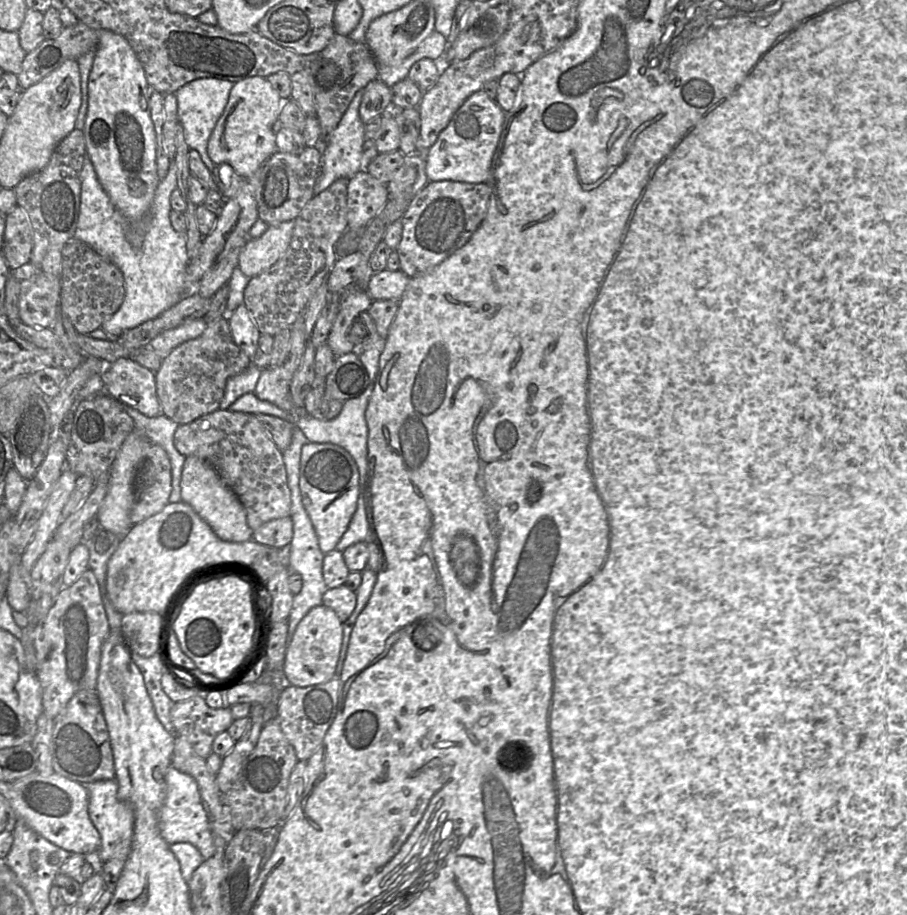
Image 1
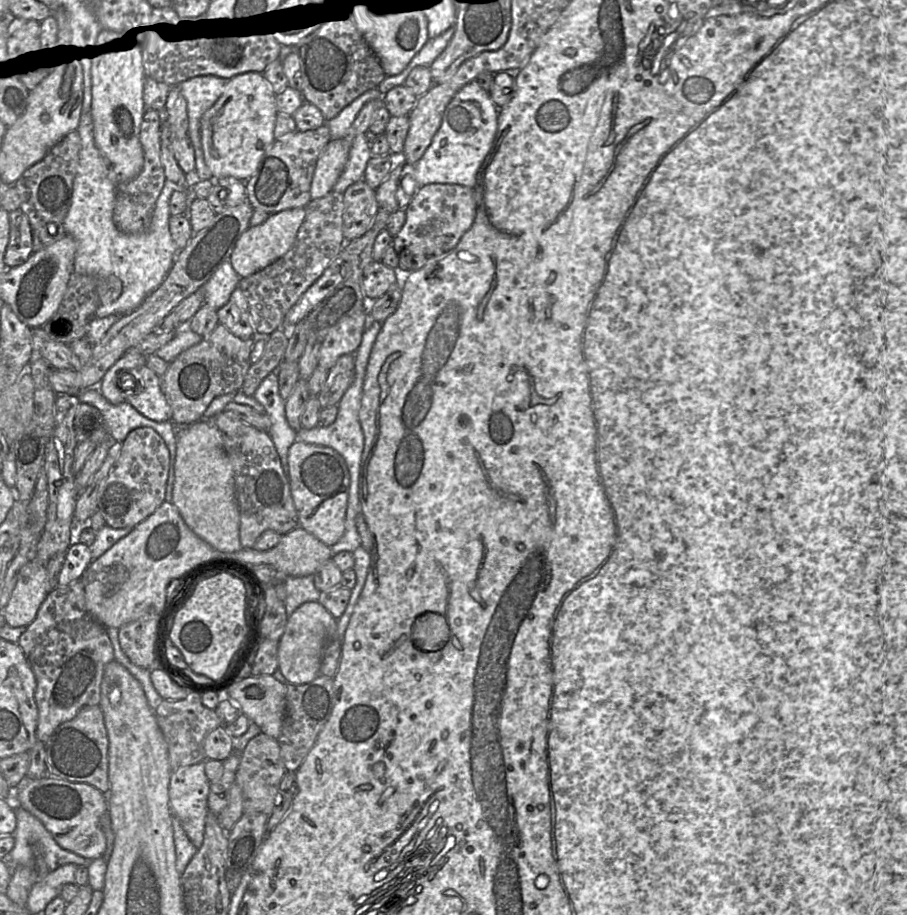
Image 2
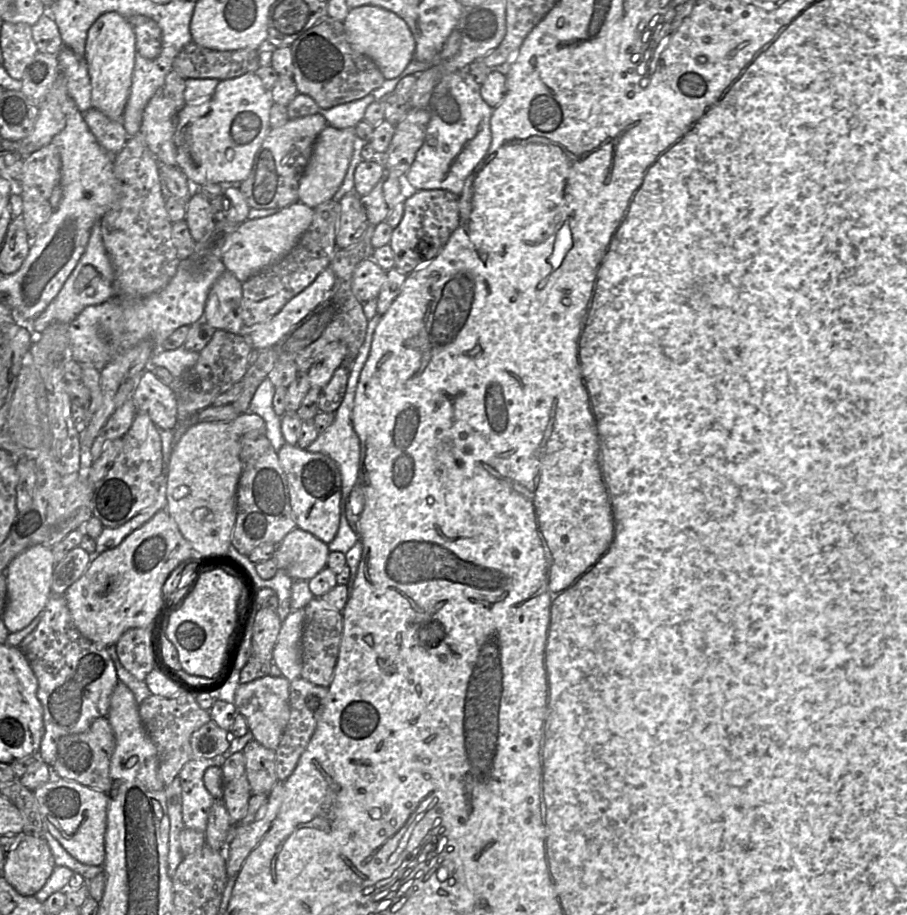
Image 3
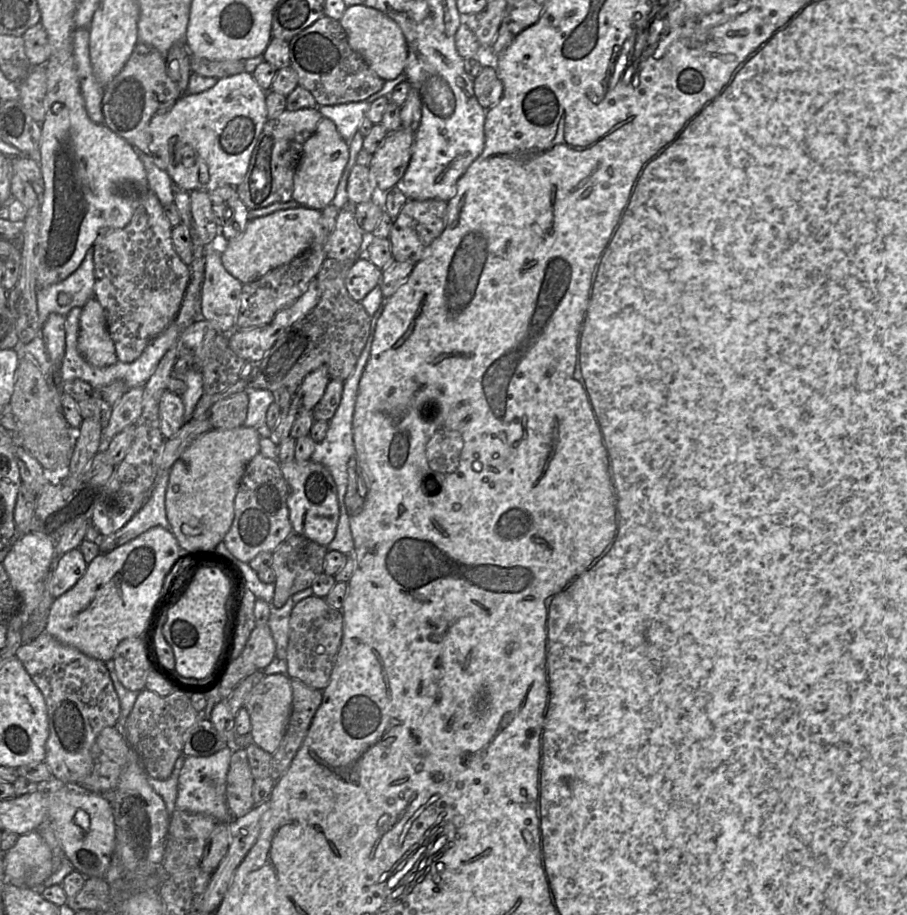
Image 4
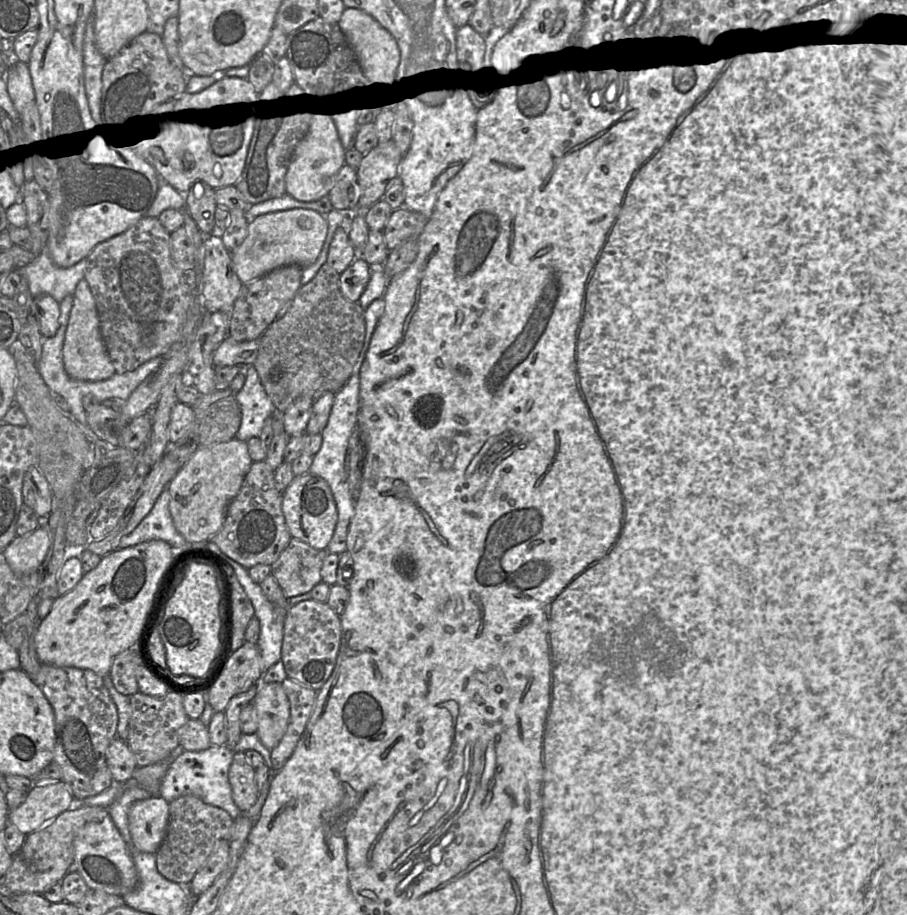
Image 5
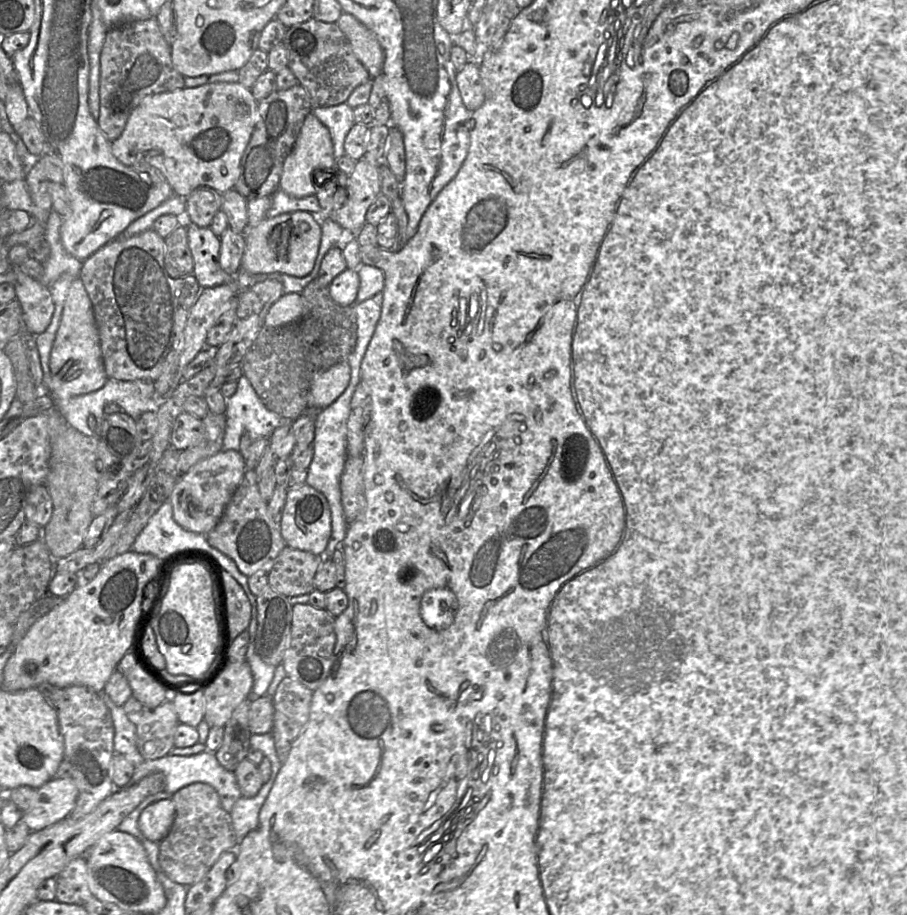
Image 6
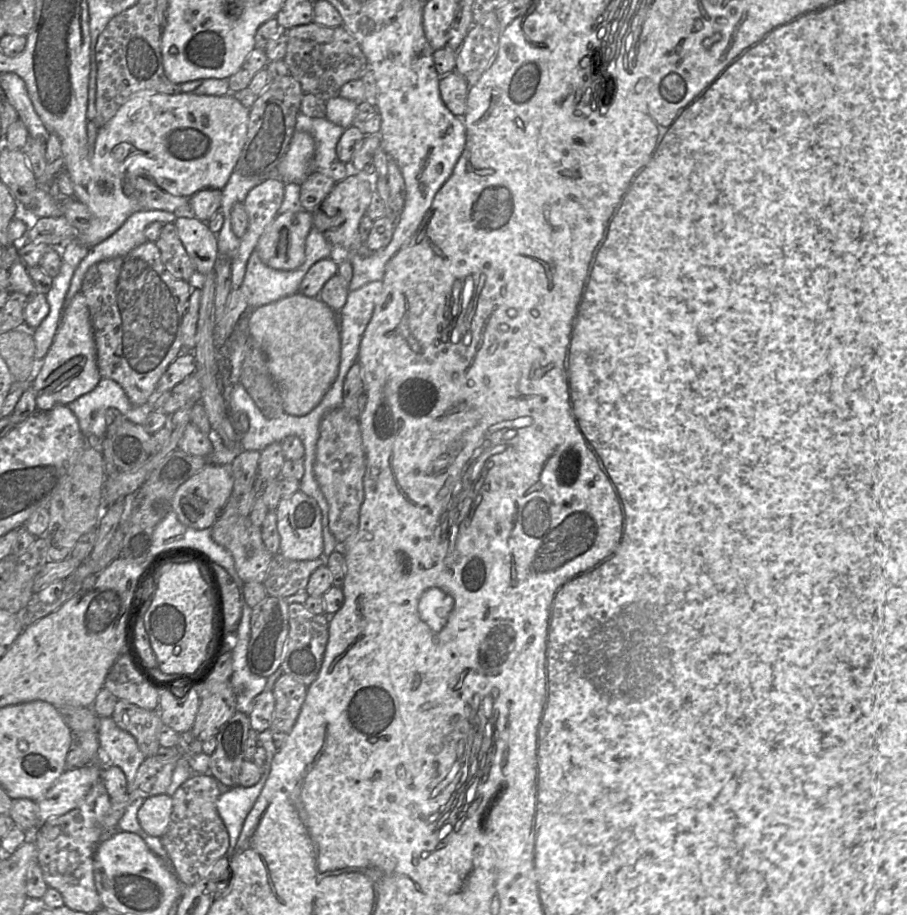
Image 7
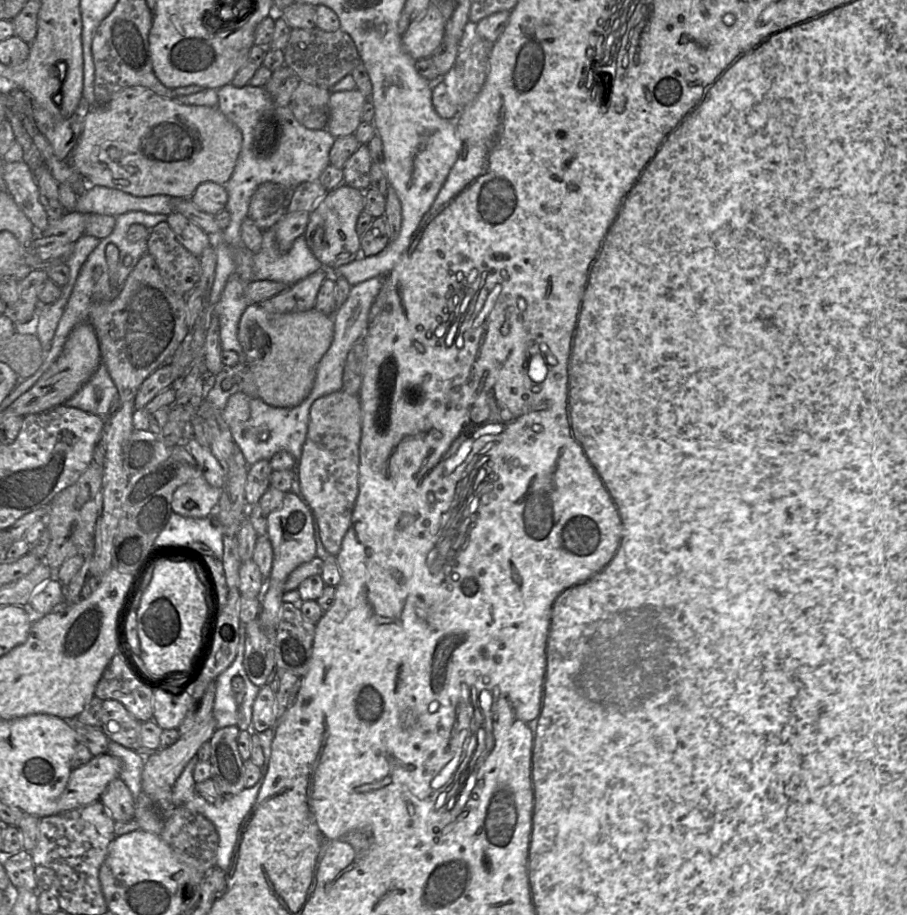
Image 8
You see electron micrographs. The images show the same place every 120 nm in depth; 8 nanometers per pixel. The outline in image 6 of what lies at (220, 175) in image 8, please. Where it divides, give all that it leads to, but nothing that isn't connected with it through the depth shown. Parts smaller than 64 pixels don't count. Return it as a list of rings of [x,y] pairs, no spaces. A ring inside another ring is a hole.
[[[239,82],[207,83],[145,97],[131,112],[119,138],[111,142],[115,158],[127,167],[152,167],[171,186],[174,195],[187,198],[194,189],[208,186],[224,194],[233,189],[241,159],[258,121],[258,102]]]

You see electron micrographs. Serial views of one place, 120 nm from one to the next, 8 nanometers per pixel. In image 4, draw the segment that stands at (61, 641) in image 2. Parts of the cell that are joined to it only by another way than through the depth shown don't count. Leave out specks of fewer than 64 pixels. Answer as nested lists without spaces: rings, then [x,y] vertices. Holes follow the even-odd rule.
[[[43,630],[16,652],[47,706],[49,736],[45,763],[64,783],[81,782],[93,769],[92,747],[106,727],[117,726],[120,703],[105,662],[63,644]]]

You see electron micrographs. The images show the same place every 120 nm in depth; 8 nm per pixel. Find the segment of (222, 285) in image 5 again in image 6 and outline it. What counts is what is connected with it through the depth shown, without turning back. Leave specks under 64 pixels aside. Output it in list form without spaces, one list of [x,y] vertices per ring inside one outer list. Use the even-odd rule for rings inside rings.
[[[187,224],[188,245],[194,261],[193,274],[201,288],[219,286],[233,280],[220,266],[220,237],[209,227]]]

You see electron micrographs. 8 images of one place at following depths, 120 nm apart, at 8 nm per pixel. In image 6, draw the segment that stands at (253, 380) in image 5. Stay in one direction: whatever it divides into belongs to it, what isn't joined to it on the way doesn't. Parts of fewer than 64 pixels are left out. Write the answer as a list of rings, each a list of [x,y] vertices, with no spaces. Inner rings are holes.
[[[242,375],[237,384],[236,392],[227,399],[224,451],[240,451],[240,438],[244,432],[248,432],[251,441],[255,442],[270,438],[275,429],[294,421],[267,409],[246,376]]]

